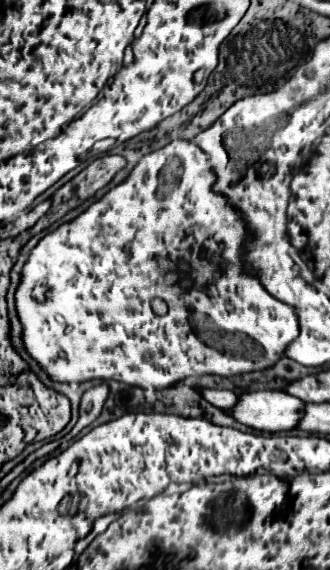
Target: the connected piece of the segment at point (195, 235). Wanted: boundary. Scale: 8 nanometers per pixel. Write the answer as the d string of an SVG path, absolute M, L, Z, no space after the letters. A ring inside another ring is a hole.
M174 140L168 146L164 146L158 152L152 152L144 156L138 166L132 170L132 174L116 188L112 188L104 198L94 202L84 214L80 214L76 220L62 224L48 236L44 236L38 246L32 250L32 256L28 264L24 266L22 272L22 284L16 292L16 306L18 306L18 316L24 326L24 344L26 350L38 360L38 364L58 382L86 382L86 380L120 380L124 384L140 386L140 388L168 388L188 376L194 374L218 374L218 376L236 376L236 374L246 374L254 370L264 370L268 366L274 366L282 354L288 342L292 342L298 336L298 316L292 306L286 306L284 302L272 298L262 284L254 276L244 276L242 272L242 250L243 245L250 237L250 232L244 228L242 218L238 216L236 210L226 208L226 198L212 192L210 186L214 184L214 172L210 170L208 158L204 152L198 150L196 144L188 140ZM200 260L204 268L212 268L210 274L198 275L192 272L191 264ZM152 298L162 298L168 302L168 314L166 316L156 315L151 308Z

